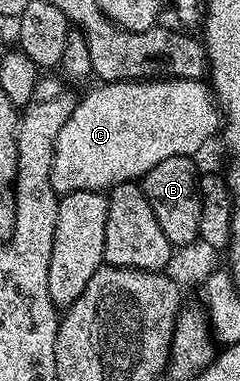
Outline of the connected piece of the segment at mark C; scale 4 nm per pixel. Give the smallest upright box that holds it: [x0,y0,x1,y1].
[50,77,224,195]

